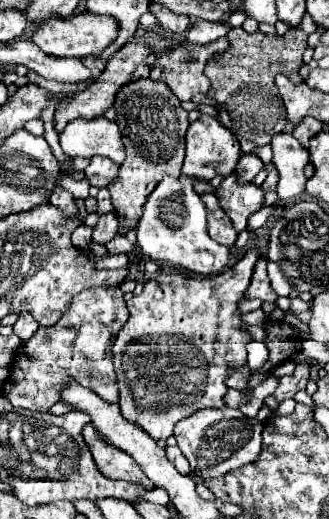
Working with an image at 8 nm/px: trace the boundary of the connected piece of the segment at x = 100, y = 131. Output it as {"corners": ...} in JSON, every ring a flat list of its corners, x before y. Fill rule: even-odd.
{"corners":[[75,119,59,135,61,149,67,157,93,157,101,155,121,165,125,149,121,143,121,131,115,121,99,119]]}

